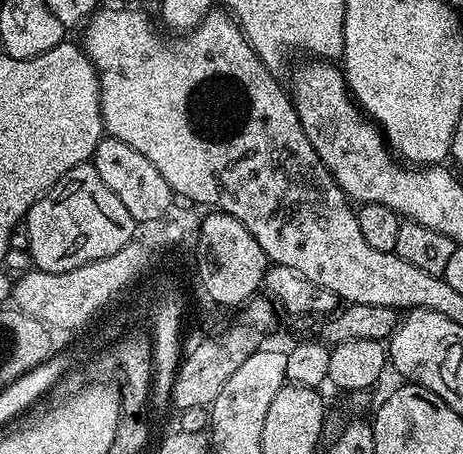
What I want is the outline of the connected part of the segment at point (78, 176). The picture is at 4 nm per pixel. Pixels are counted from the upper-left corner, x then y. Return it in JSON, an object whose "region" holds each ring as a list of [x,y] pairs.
{"region":[[[93,163],[72,167],[54,186],[46,192],[24,218],[26,245],[30,248],[33,268],[63,273],[72,271],[84,263],[116,255],[120,247],[135,240],[136,222],[132,215],[108,191],[104,179],[96,171]]]}

